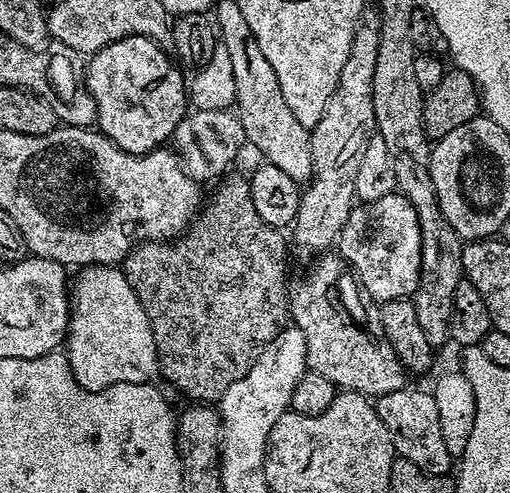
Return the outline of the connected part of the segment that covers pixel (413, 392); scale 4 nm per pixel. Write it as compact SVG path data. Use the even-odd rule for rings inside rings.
M403 387L399 391L391 391L376 398L377 414L379 419L383 419L391 435L397 457L406 457L408 461L415 463L415 467L436 477L444 477L454 468L455 458L447 451L447 443L443 443L443 431L439 427L439 410L435 407L435 399L432 392L425 390L424 393L421 389L409 388Z

